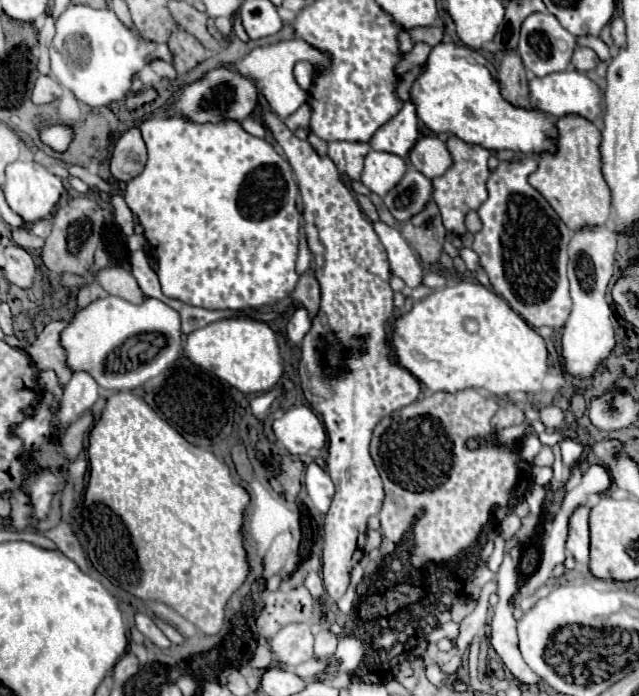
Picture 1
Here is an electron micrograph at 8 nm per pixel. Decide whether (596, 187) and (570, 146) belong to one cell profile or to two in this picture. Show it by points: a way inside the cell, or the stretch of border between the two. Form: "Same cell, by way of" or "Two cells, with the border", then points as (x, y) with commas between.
Same cell, by way of (582, 174)

